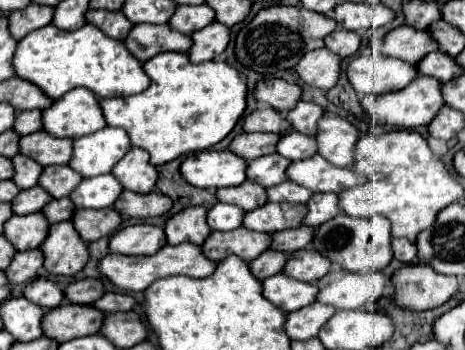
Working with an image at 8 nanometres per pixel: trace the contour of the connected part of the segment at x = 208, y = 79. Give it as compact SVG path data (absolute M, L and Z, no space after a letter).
M160 53L146 61L144 71L152 79L150 87L144 93L130 95L130 97L112 97L100 101L100 107L104 111L106 123L112 127L122 127L128 131L132 145L142 147L150 153L152 165L164 165L168 161L174 161L176 157L204 151L216 143L220 143L240 121L240 117L246 111L246 79L228 63L224 61L208 61L208 63L192 63L186 53Z

